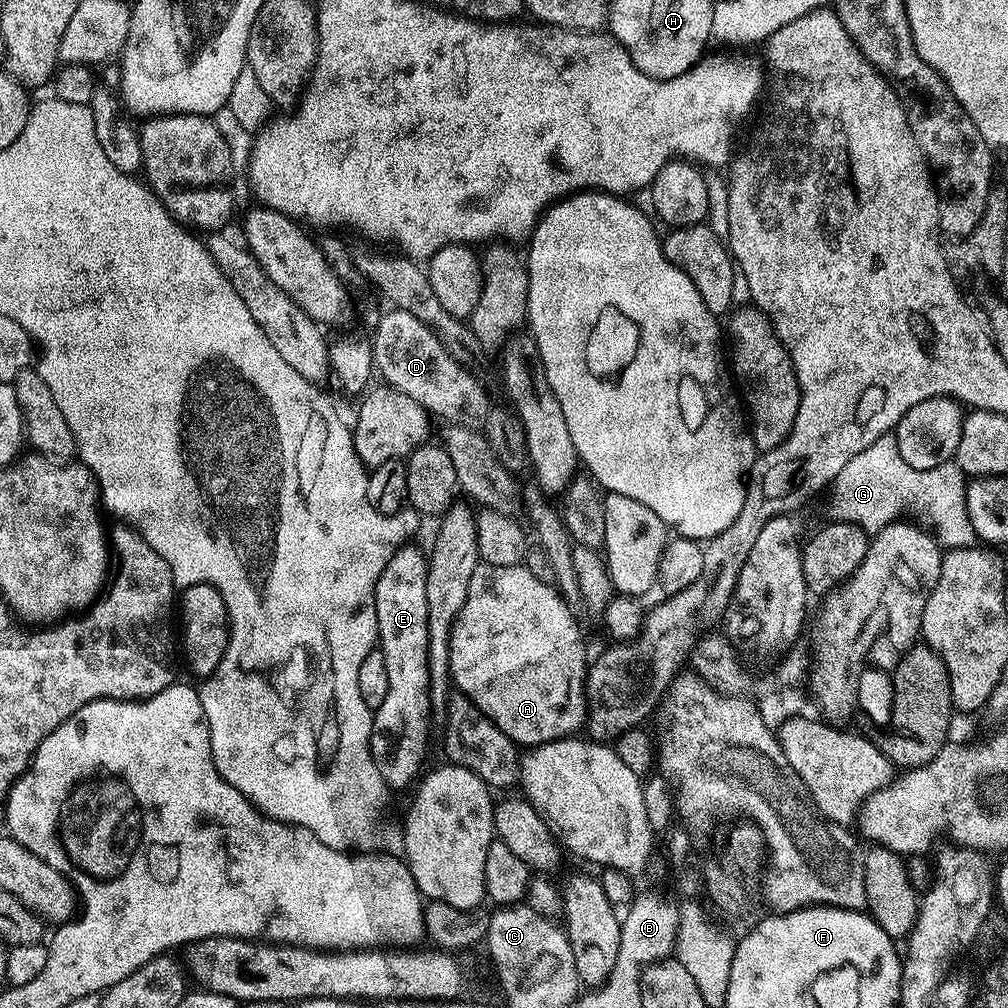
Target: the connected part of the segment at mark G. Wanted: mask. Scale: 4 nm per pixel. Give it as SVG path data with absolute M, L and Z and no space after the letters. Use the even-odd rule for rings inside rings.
M895 435L880 436L878 442L866 446L862 454L850 458L836 475L836 513L842 520L849 520L869 534L883 530L888 524L901 519L907 508L921 512L934 529L945 549L967 548L977 543L978 537L968 517L966 506L966 477L951 463L939 468L918 470L902 458Z

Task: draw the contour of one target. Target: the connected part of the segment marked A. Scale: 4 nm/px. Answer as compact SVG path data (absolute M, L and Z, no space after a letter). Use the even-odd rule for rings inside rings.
M524 564L480 566L452 627L453 685L466 693L518 746L551 745L579 733L576 731L579 728L581 731L585 723L588 714L585 680L590 656L584 653L584 636L572 610L573 605L553 585L540 581Z

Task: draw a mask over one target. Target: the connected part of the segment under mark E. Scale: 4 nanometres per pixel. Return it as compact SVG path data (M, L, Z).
M401 546L386 562L376 583L376 617L378 626L379 651L386 658L386 670L390 677L390 691L386 702L375 708L372 714L372 733L370 734L370 754L378 774L391 789L404 788L412 779L415 781L425 767L424 755L428 752L428 719L434 716L430 702L430 666L428 665L428 607L426 606L426 582L428 581L429 557L420 548Z

